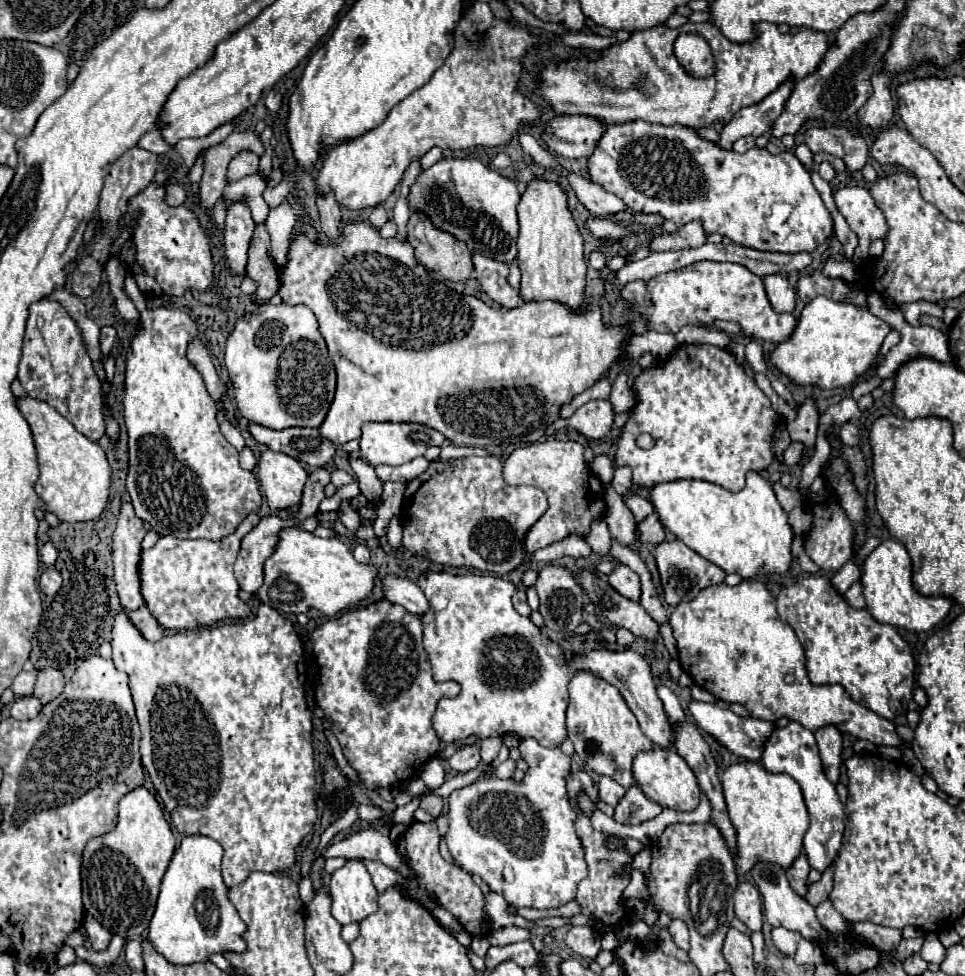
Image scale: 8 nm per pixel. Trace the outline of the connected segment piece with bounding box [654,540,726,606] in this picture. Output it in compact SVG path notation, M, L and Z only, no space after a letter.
M678 540L658 544L656 550L654 550L654 556L656 556L658 570L660 570L666 602L672 604L672 606L676 606L682 600L692 600L702 588L708 588L710 584L720 584L724 580L724 576L726 576L722 568L708 562L706 558L702 558L700 554L696 554L684 542L678 542Z

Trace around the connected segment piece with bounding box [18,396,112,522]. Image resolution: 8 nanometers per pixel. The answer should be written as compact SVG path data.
M28 396L18 400L18 408L28 420L34 434L38 466L40 466L36 492L48 506L46 510L56 514L60 522L98 520L106 508L112 478L112 470L104 450L96 442L80 434L62 414L58 414L46 402Z

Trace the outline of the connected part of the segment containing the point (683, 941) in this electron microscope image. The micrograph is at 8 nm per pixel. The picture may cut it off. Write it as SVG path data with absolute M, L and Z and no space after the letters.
M672 920L672 924L670 924L668 932L672 934L674 944L676 944L678 948L682 948L682 950L686 950L686 952L688 952L690 944L688 944L688 928L686 928L686 924L684 924L682 920Z

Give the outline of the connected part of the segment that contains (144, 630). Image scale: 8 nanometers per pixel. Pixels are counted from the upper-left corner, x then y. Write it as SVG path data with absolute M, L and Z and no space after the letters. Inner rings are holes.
M142 606L140 610L134 610L134 612L128 612L128 618L130 622L138 628L138 632L150 640L150 642L158 642L162 636L164 636L164 628L154 620L154 616L150 614L150 610L146 606Z

